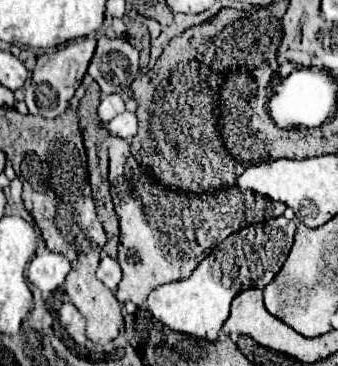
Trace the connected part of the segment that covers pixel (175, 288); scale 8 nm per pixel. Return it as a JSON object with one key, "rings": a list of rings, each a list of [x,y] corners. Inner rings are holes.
{"rings":[[[285,216],[241,228],[239,232],[227,236],[193,270],[193,274],[187,280],[169,282],[155,288],[147,298],[149,312],[175,332],[183,332],[195,338],[217,340],[219,330],[229,316],[231,300],[243,290],[265,288],[275,278],[275,274],[281,270],[291,252],[295,230],[297,222],[287,220]]]}

